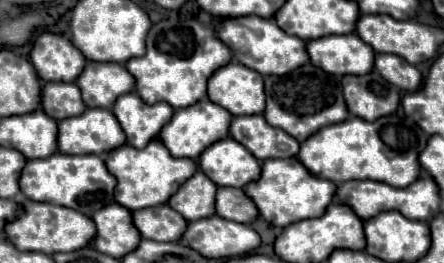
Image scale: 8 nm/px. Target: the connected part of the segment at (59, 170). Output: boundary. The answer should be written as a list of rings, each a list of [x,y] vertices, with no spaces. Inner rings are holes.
[[[51,154],[51,158],[43,160],[27,160],[25,168],[19,176],[21,192],[35,202],[53,202],[59,206],[73,208],[77,212],[83,212],[91,216],[99,208],[113,202],[113,190],[117,186],[117,180],[113,174],[107,172],[105,162],[95,154],[85,156],[67,156],[67,154]]]

